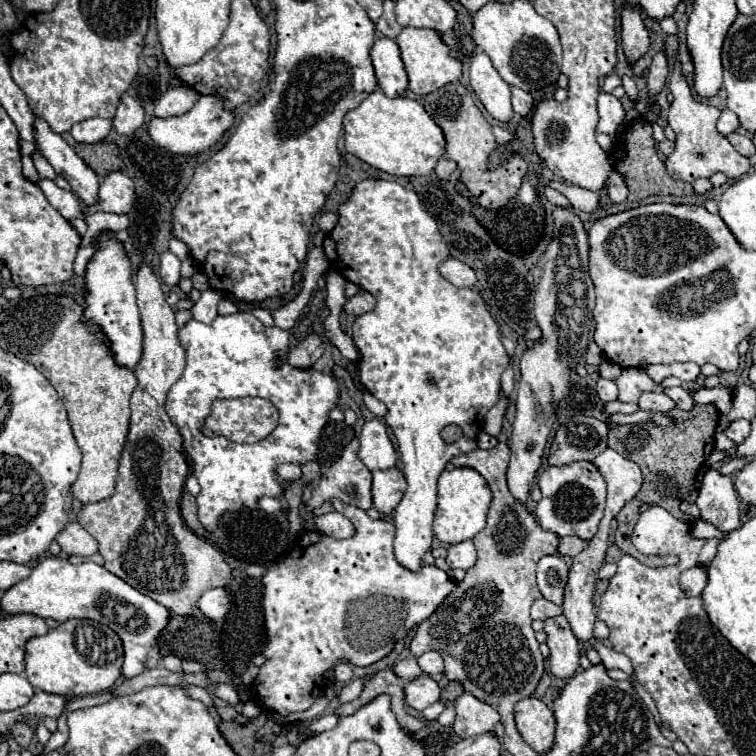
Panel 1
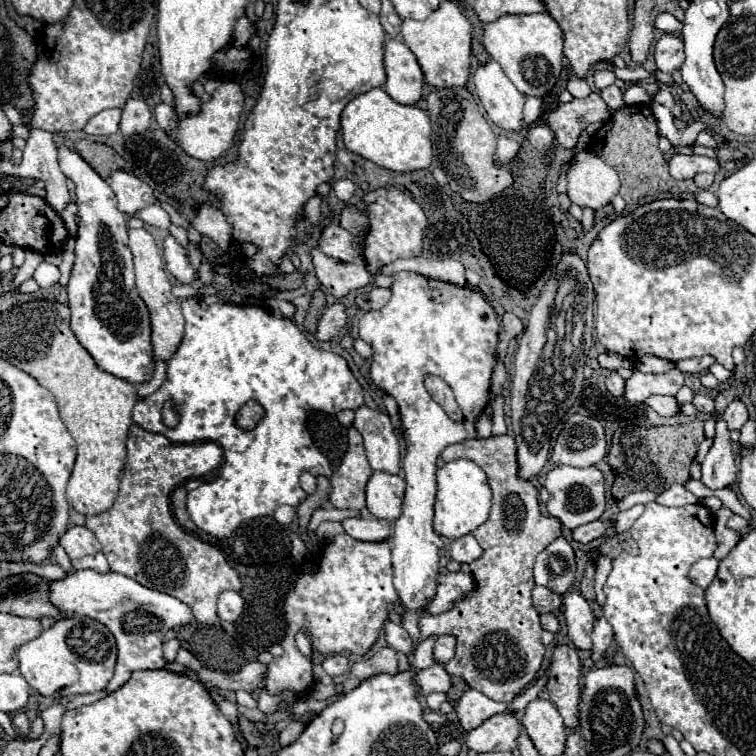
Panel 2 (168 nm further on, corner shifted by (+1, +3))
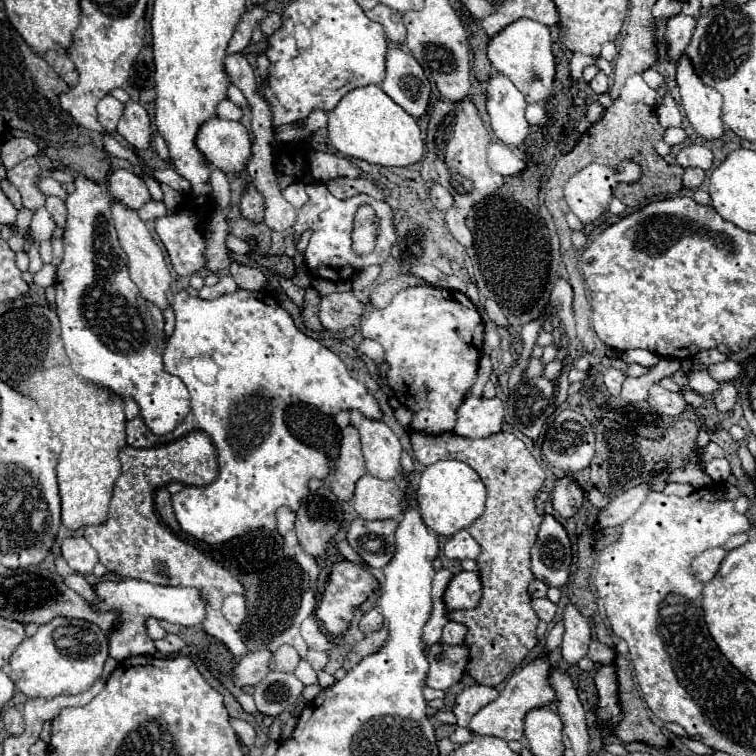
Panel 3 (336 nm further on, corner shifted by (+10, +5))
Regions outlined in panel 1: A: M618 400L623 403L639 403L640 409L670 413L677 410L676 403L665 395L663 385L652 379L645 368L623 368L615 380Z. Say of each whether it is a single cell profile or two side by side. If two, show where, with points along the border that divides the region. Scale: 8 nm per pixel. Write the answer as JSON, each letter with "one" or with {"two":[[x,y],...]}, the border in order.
{"A":{"two":[[663,392],[645,391],[638,401]]}}

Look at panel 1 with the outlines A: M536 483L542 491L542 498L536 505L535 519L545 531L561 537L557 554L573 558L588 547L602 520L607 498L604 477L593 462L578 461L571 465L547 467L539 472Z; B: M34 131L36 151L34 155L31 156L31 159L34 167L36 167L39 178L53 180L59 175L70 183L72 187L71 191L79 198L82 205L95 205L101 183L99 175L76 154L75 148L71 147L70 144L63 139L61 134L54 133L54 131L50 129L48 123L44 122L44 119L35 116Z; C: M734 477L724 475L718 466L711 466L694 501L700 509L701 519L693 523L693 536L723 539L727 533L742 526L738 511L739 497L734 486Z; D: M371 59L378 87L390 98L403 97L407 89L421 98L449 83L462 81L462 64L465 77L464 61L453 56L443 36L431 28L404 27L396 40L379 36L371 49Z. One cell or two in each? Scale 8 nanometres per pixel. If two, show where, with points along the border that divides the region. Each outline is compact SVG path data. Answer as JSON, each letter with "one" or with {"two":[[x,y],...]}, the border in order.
{"A":{"two":[[561,538],[566,535],[574,535],[589,541]]},"B":{"two":[[36,148],[47,161],[57,174]]},"C":{"two":[[700,519],[711,522],[726,533]]},"D":{"two":[[395,40],[407,74],[408,88]]}}

